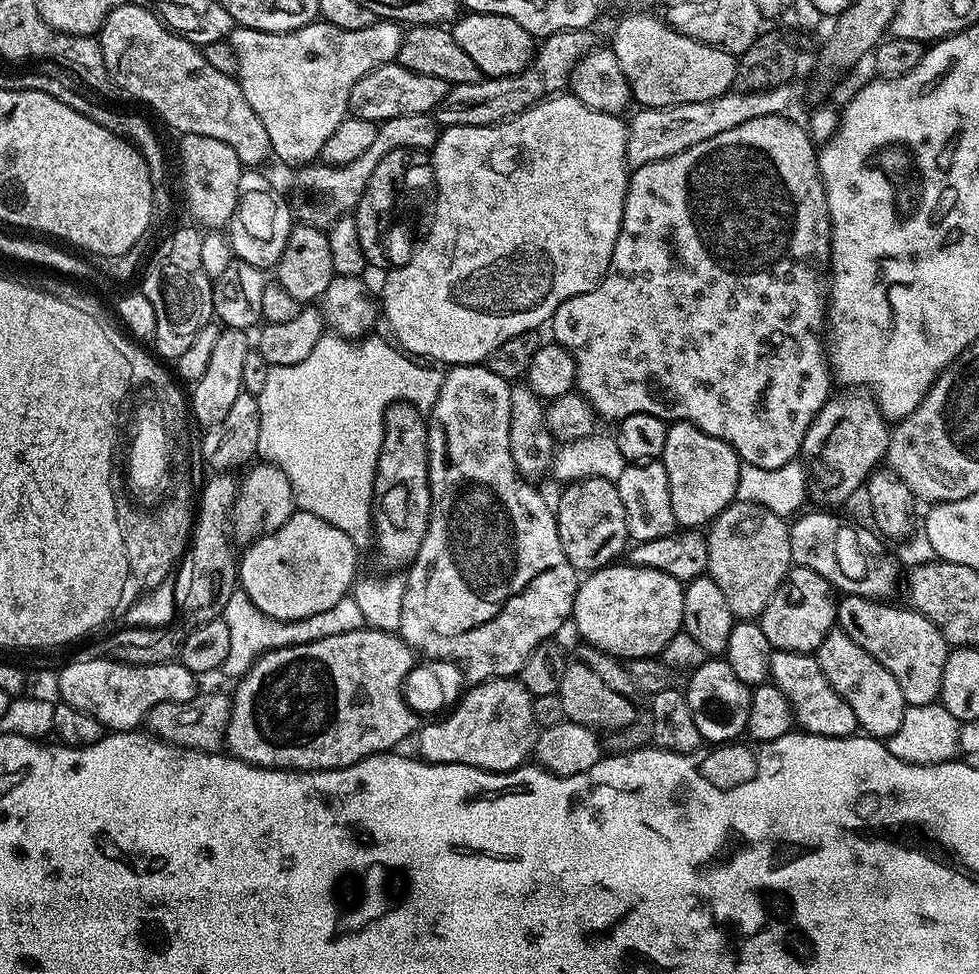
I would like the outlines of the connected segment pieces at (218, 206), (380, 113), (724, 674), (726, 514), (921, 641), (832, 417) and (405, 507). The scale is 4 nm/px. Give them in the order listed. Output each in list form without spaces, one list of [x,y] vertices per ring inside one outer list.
[[[184,134],[180,139],[180,160],[184,163],[184,192],[188,195],[188,208],[201,225],[220,230],[231,221],[240,197],[240,175],[245,172],[234,146],[206,138],[206,134]]]
[[[399,62],[383,64],[370,74],[366,74],[350,90],[348,107],[351,115],[363,120],[383,122],[390,118],[403,116],[422,116],[431,113],[446,98],[449,84],[442,78],[430,74],[414,74],[403,68]]]
[[[724,658],[705,659],[704,664],[692,669],[688,677],[688,705],[690,714],[694,714],[694,726],[698,726],[701,737],[716,746],[739,741],[748,730],[752,697],[750,685],[742,682],[742,678],[730,670],[728,661]]]
[[[736,500],[716,515],[706,528],[708,542],[707,575],[718,582],[737,621],[756,620],[774,598],[774,590],[793,567],[790,554],[789,521],[754,502]]]
[[[845,595],[836,606],[836,624],[866,654],[871,654],[894,674],[894,682],[904,695],[905,705],[937,703],[942,686],[942,670],[950,651],[944,636],[922,613],[911,607],[895,608],[876,598]]]
[[[848,386],[835,394],[829,395],[828,401],[818,410],[818,414],[810,422],[810,430],[806,430],[806,438],[802,449],[803,455],[812,459],[810,476],[814,481],[814,496],[821,500],[821,505],[836,506],[848,500],[856,491],[863,489],[868,483],[868,476],[876,471],[878,465],[888,455],[888,438],[890,424],[871,391],[860,386]]]
[[[393,405],[384,423],[384,441],[374,478],[372,522],[374,540],[388,560],[407,565],[426,538],[432,513],[432,485],[428,483],[428,425],[411,405]]]

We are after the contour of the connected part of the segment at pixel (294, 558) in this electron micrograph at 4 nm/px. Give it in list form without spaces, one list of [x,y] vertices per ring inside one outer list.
[[[297,510],[281,528],[260,535],[264,536],[239,553],[238,584],[262,614],[279,620],[301,620],[330,610],[334,602],[349,595],[358,576],[358,550],[338,526]]]

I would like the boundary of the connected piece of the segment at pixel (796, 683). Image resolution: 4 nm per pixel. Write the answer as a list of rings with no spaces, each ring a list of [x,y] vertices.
[[[773,651],[768,671],[771,683],[776,684],[778,690],[782,690],[782,694],[786,694],[786,698],[792,706],[795,723],[803,731],[809,732],[812,736],[825,736],[826,738],[857,735],[858,725],[854,718],[854,710],[850,710],[846,698],[842,698],[838,694],[838,690],[834,690],[834,686],[830,686],[830,678],[826,678],[826,674],[822,674],[822,666],[818,666],[815,655],[807,652]]]

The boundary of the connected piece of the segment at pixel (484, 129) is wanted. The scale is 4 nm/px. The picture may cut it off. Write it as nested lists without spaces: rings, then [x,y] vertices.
[[[557,94],[549,96],[547,100],[540,101],[527,108],[524,112],[519,112],[499,124],[487,124],[486,126],[450,126],[444,128],[443,131],[435,137],[434,143],[430,149],[430,168],[440,168],[440,212],[436,212],[436,228],[432,228],[432,236],[428,236],[428,244],[424,244],[424,249],[411,253],[407,257],[409,259],[401,268],[396,268],[384,280],[384,308],[382,315],[390,320],[390,326],[393,327],[394,340],[397,345],[407,355],[417,358],[424,357],[431,362],[435,362],[440,366],[455,366],[458,364],[479,364],[487,361],[488,355],[491,354],[498,346],[502,346],[502,342],[506,342],[506,338],[514,338],[523,332],[535,332],[541,326],[547,325],[551,321],[552,316],[558,310],[558,306],[562,306],[562,302],[566,302],[570,298],[574,298],[578,294],[586,294],[590,290],[594,290],[594,286],[600,284],[600,279],[608,273],[608,267],[612,261],[614,254],[614,242],[618,242],[618,234],[622,226],[622,218],[624,217],[624,203],[628,197],[628,181],[630,179],[630,163],[628,158],[628,133],[629,125],[623,115],[615,112],[599,112],[590,106],[586,106],[582,102],[578,102],[578,98],[571,94]]]

